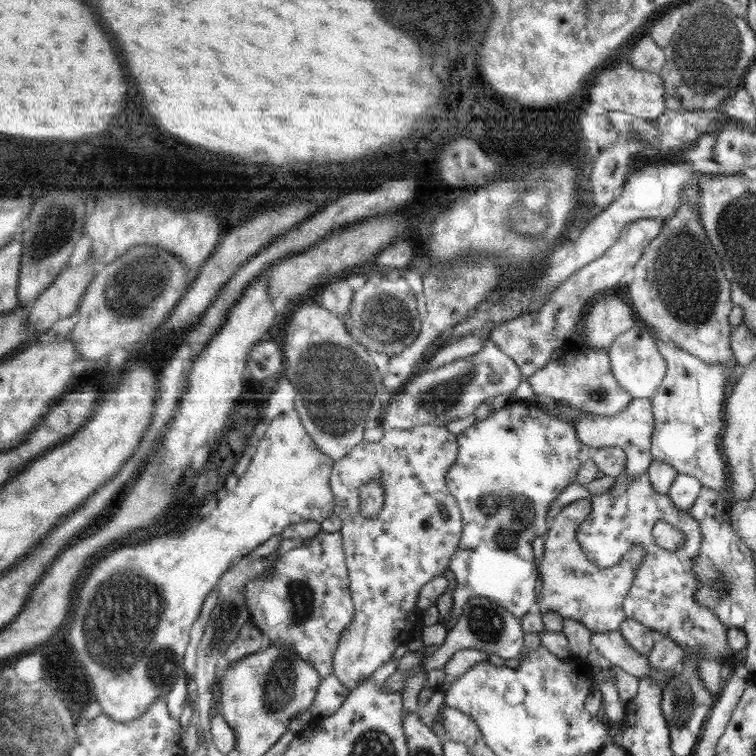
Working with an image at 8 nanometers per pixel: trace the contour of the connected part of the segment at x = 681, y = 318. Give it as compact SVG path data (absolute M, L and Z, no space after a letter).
M686 183L676 213L662 221L660 233L644 248L633 267L634 279L626 290L640 325L656 338L678 345L710 365L735 367L728 321L735 306L730 298L730 281L723 272L722 259L700 223L698 198L700 187Z

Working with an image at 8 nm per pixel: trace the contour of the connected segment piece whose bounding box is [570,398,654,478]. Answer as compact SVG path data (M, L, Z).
M633 398L632 402L626 406L626 410L622 410L616 416L598 416L584 411L578 416L576 415L576 418L570 423L576 428L577 438L590 448L612 446L622 448L627 457L626 470L633 478L637 478L640 474L646 474L647 469L653 462L651 437L654 433L654 415L652 415L651 408L650 399Z

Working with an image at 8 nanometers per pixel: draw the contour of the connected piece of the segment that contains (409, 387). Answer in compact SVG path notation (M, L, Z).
M490 338L484 339L482 349L468 357L464 357L454 362L445 364L440 368L436 368L434 372L421 371L414 374L408 379L398 392L394 393L388 401L388 407L379 415L380 428L382 430L396 428L397 430L411 430L415 426L421 424L433 424L436 426L445 426L452 420L464 418L474 413L474 410L482 404L482 402L494 398L494 396L502 396L502 394L513 394L518 388L518 384L522 382L523 374L520 372L518 365L504 353L494 341Z

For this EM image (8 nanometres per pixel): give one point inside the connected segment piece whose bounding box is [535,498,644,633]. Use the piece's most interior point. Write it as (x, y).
(570, 584)

